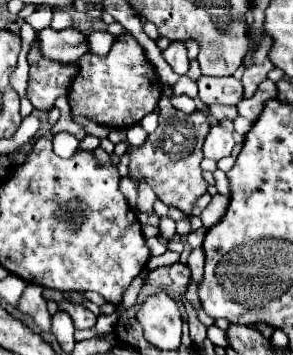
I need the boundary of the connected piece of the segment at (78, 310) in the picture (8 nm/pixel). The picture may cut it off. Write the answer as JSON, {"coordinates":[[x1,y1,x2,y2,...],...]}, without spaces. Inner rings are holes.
{"coordinates":[[63,301,63,303,59,303,59,309,67,311,71,315,71,319,75,323,75,329,89,329,89,327,95,325,97,317,83,305,73,305,69,301]]}

